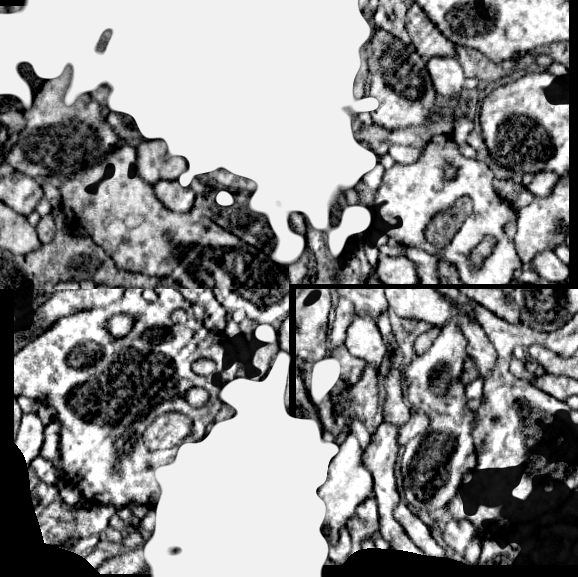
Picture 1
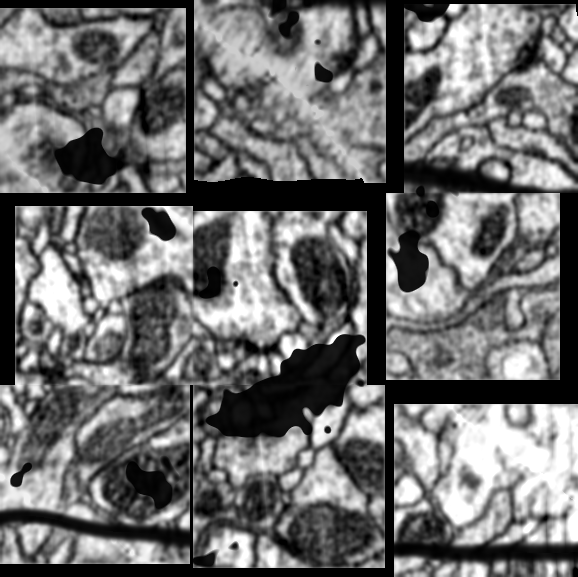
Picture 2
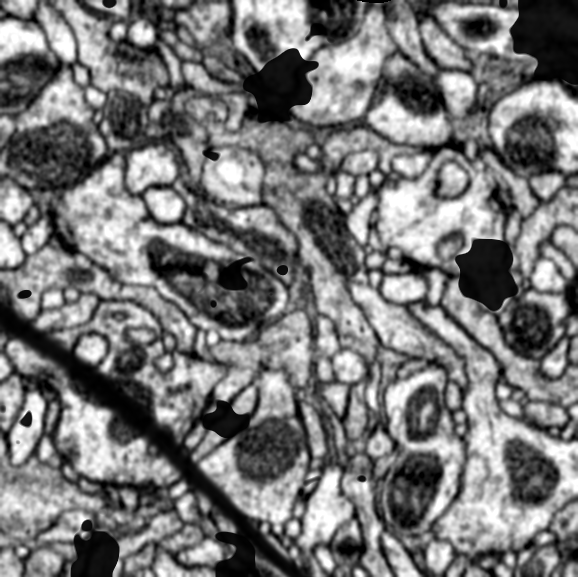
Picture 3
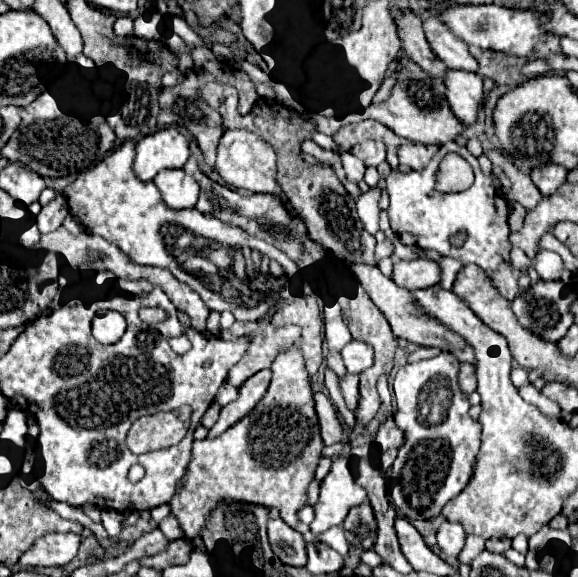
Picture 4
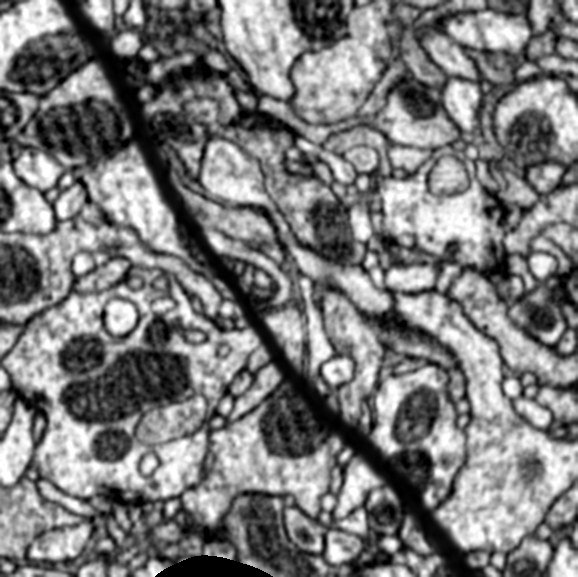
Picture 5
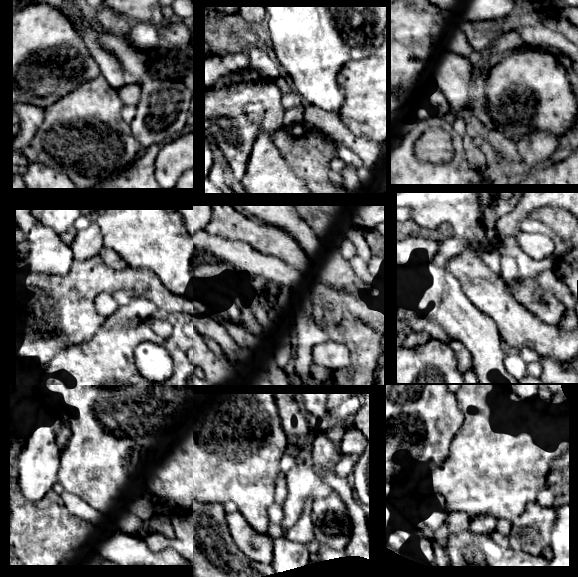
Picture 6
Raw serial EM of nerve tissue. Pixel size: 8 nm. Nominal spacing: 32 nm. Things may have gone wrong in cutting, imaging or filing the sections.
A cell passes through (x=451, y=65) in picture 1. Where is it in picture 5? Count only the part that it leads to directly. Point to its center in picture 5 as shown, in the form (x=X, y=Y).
(x=462, y=99)

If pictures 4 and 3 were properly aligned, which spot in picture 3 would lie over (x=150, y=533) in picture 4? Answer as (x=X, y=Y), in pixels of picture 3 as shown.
(x=166, y=513)

